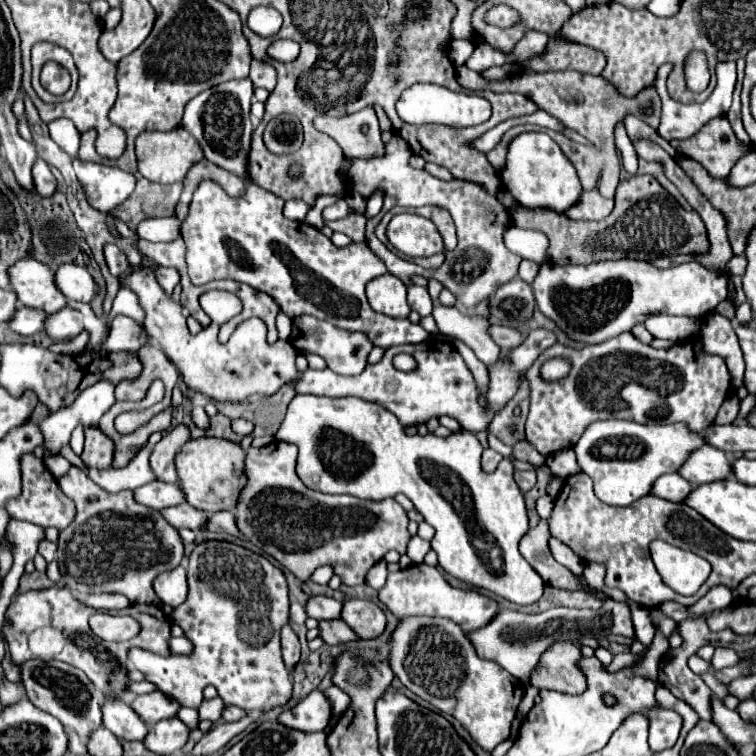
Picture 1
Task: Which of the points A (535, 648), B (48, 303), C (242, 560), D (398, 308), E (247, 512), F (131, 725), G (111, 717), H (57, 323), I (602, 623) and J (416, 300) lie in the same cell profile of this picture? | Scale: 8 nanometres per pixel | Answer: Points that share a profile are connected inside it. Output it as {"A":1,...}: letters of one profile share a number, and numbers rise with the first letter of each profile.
{"A":1,"B":2,"C":3,"D":4,"E":5,"F":6,"G":6,"H":7,"I":1,"J":8}

